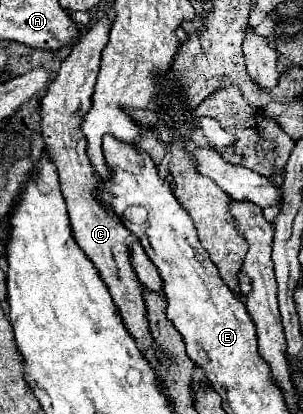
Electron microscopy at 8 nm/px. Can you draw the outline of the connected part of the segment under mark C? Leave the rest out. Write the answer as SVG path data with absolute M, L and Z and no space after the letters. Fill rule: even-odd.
M98 20L86 36L82 36L74 46L70 56L62 62L58 76L48 86L48 94L42 98L42 138L46 144L46 152L54 160L58 174L60 174L60 186L62 194L68 204L70 224L74 238L78 246L86 252L86 256L94 262L98 268L102 280L106 282L114 304L118 306L118 312L122 316L122 322L130 336L134 338L138 350L144 354L152 348L152 334L148 326L146 316L146 304L144 304L144 290L138 282L138 276L134 274L134 268L130 266L130 250L128 250L128 238L130 232L114 218L114 214L106 212L104 206L98 206L94 200L94 186L98 186L98 174L94 172L88 154L86 154L86 138L80 130L84 116L88 114L92 106L92 94L96 86L96 76L100 70L100 52L104 50L108 42L112 20Z

